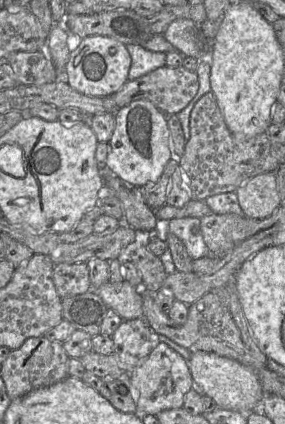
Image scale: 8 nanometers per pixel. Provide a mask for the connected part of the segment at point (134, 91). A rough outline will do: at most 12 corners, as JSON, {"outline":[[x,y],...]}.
{"outline":[[160,67],[110,97],[122,108],[148,100],[177,115],[199,89],[196,71]]}

